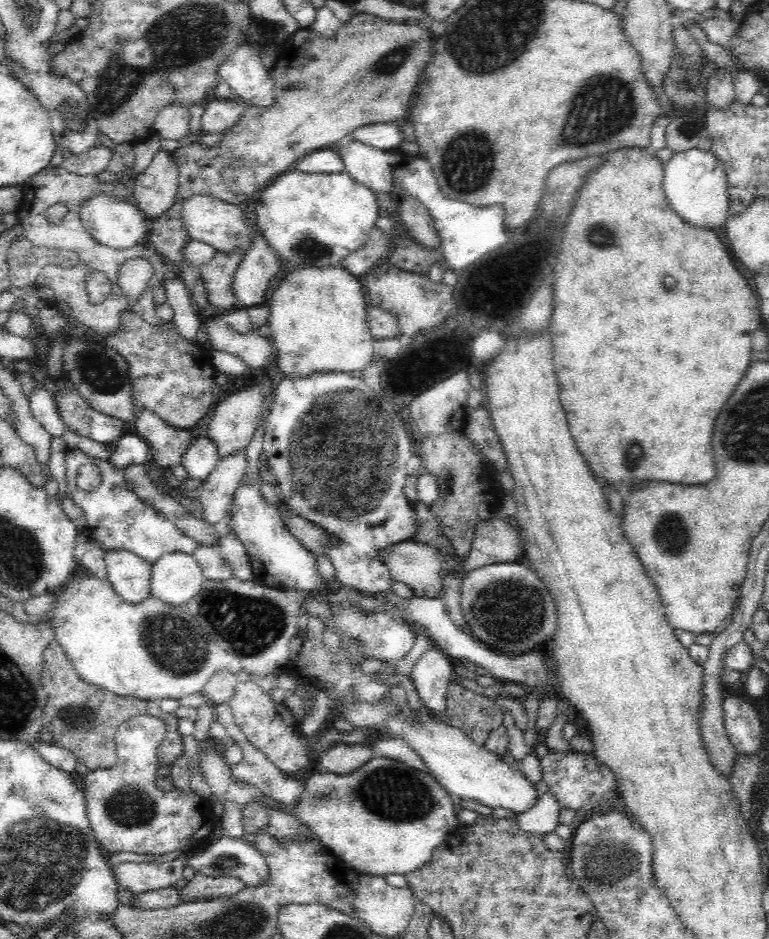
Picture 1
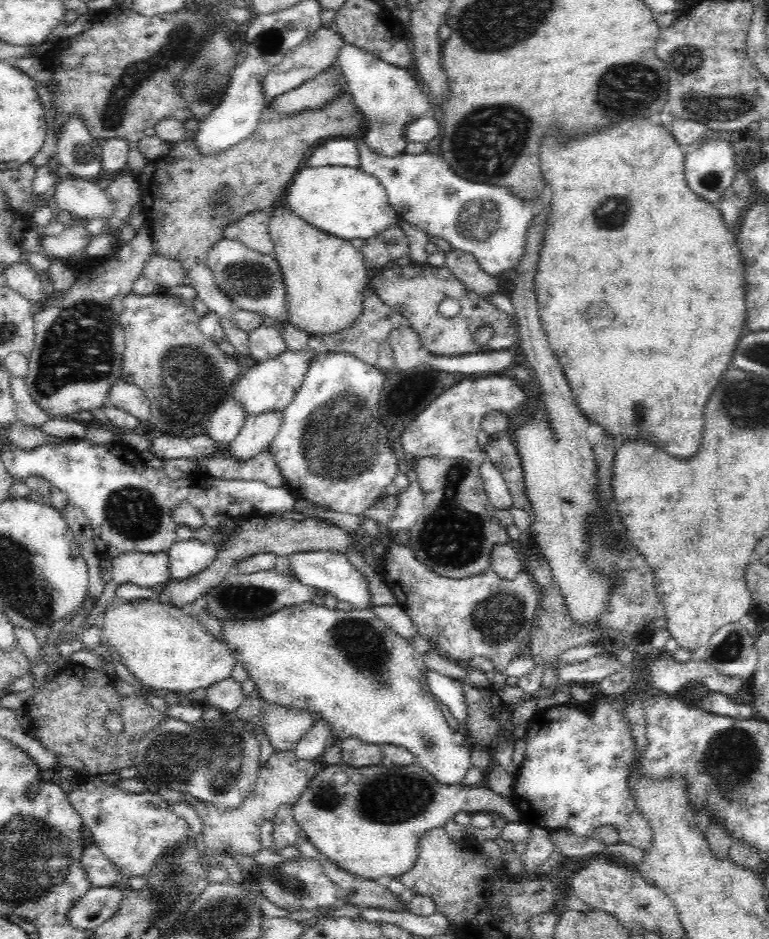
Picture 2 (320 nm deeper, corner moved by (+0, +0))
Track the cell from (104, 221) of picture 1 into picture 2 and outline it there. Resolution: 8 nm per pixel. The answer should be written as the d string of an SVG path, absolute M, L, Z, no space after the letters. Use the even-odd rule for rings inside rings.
M58 173L51 199L60 211L87 219L106 219L113 216L113 203L95 182L75 179Z

